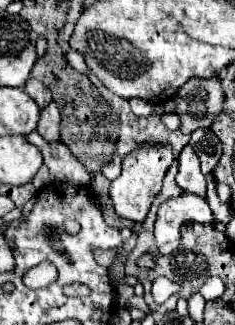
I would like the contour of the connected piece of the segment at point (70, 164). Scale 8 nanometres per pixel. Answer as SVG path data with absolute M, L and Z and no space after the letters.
M33 130L27 140L41 150L43 164L49 168L53 182L71 182L75 186L87 186L91 182L91 176L85 166L61 140L49 144L37 134L37 130Z

